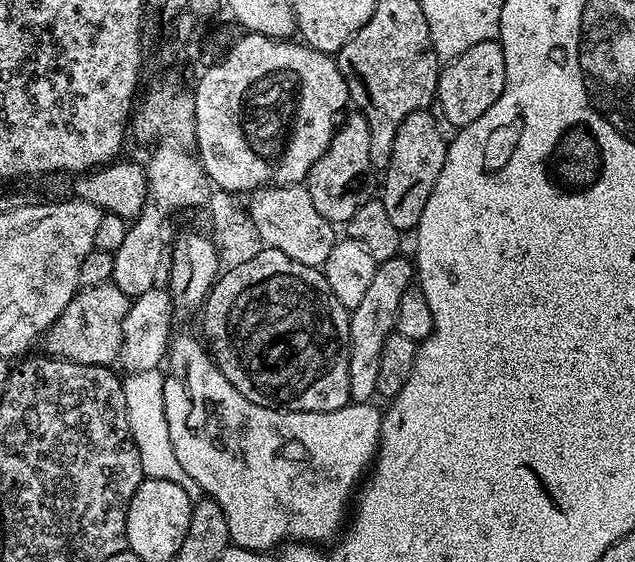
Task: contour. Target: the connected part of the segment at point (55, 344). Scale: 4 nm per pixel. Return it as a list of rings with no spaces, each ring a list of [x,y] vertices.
[[[114,283],[80,288],[62,314],[48,327],[42,345],[49,357],[75,364],[112,366],[117,363],[122,342],[122,322],[128,313],[130,297]]]

